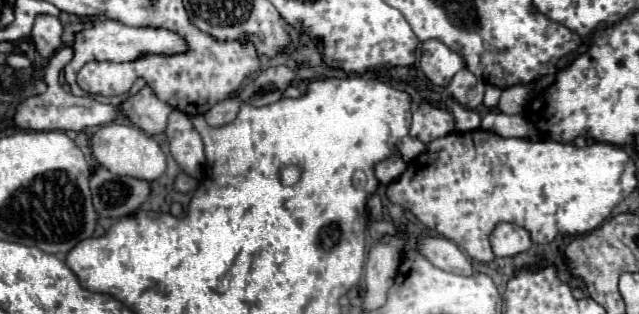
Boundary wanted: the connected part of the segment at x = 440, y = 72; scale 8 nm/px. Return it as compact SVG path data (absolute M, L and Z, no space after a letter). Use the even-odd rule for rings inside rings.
M430 39L422 43L420 69L434 85L446 87L452 75L464 69L464 59L460 53L452 51L448 45L440 43L438 39Z

